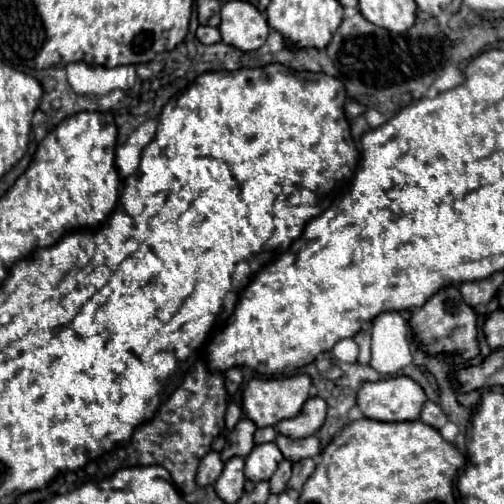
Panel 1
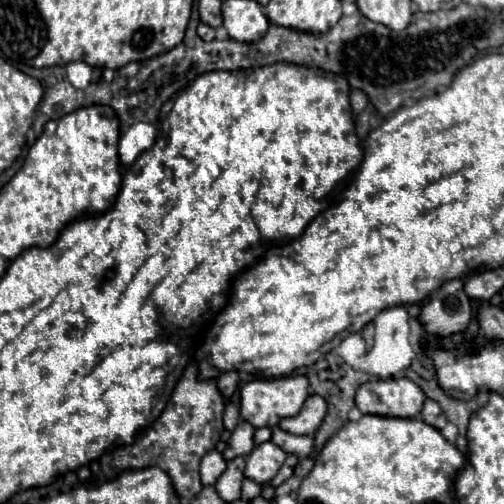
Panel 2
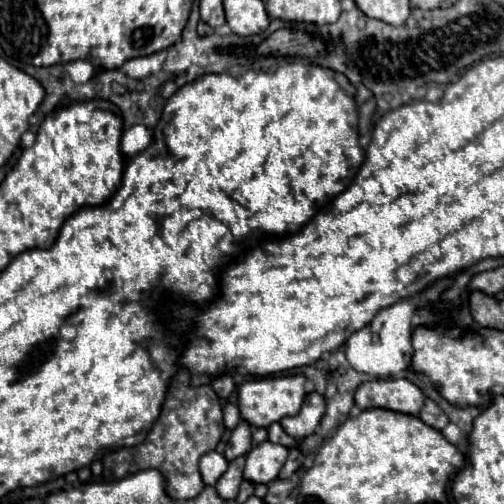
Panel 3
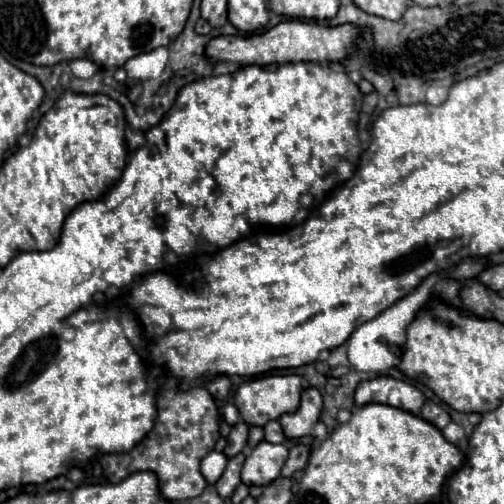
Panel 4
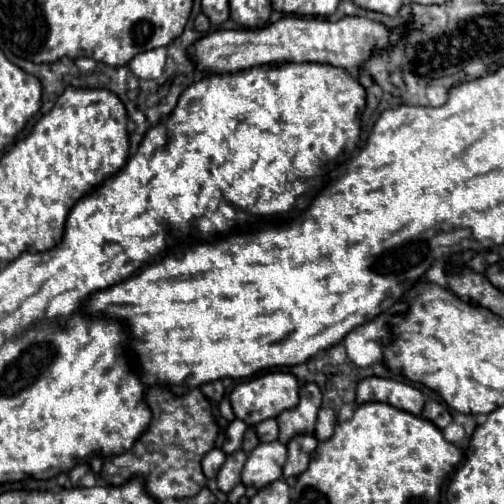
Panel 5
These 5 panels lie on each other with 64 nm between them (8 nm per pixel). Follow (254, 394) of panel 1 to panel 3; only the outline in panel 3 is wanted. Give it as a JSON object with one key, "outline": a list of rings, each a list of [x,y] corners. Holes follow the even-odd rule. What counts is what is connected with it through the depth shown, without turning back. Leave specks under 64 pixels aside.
{"outline":[[[274,376],[274,378],[258,378],[258,380],[248,380],[238,388],[238,408],[242,418],[252,424],[252,426],[270,426],[272,422],[278,422],[284,416],[294,416],[300,412],[302,400],[306,396],[304,390],[304,376]]]}

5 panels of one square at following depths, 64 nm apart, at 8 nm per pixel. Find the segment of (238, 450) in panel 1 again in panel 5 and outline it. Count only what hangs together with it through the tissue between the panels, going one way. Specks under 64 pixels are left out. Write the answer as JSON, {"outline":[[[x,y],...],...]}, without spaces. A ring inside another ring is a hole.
{"outline":[[[238,418],[228,424],[228,428],[226,428],[226,438],[224,438],[224,444],[222,444],[222,450],[224,450],[226,454],[232,454],[232,452],[240,450],[242,436],[244,436],[246,428],[248,428],[248,426],[244,424],[244,420],[238,420]]]}

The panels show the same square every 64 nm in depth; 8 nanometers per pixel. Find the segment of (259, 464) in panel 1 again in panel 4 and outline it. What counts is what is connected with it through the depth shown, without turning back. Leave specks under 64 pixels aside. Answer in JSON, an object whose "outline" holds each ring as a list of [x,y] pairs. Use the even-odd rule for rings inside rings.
{"outline":[[[262,440],[246,458],[242,468],[242,482],[246,486],[266,486],[280,476],[280,470],[288,458],[286,444],[272,444]]]}

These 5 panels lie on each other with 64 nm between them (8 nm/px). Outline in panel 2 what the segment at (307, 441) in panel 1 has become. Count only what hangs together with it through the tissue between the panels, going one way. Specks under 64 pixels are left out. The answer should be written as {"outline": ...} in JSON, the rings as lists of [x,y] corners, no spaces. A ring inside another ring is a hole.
{"outline":[[[274,426],[272,442],[276,446],[280,446],[284,452],[298,454],[298,456],[308,456],[312,452],[312,446],[314,446],[312,436],[292,436],[292,434],[284,432],[280,426]]]}

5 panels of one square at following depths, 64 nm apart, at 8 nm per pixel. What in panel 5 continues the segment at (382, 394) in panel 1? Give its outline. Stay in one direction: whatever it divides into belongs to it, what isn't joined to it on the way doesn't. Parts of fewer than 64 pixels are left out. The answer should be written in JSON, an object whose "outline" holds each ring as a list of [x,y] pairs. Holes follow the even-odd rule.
{"outline":[[[364,378],[356,388],[356,402],[384,402],[418,416],[424,408],[424,394],[412,384],[390,378]]]}

